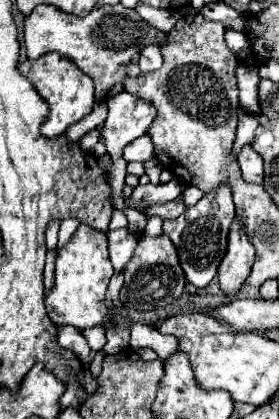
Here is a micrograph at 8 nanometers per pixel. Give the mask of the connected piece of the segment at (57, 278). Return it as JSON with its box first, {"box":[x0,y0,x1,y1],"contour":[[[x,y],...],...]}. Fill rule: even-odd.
{"box":[46,225,114,331],"contour":[[[80,225],[70,241],[56,257],[54,269],[54,287],[46,295],[46,311],[56,327],[76,327],[80,331],[100,325],[108,313],[104,295],[108,289],[108,281],[114,273],[114,267],[108,259],[108,241],[100,231],[90,229],[88,225]]]}

